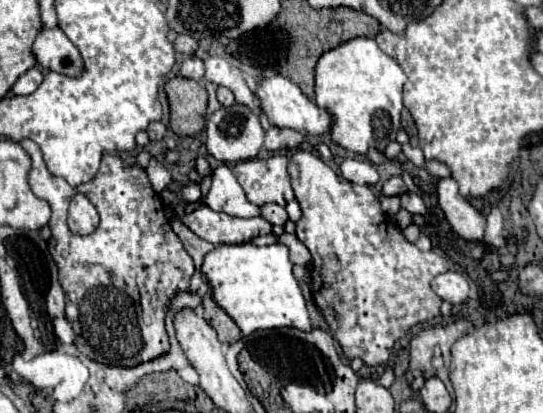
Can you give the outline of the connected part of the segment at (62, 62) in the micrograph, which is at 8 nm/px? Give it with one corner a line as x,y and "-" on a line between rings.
43,28
35,38
33,54
45,70
59,72
71,78
81,76
83,58
61,28

